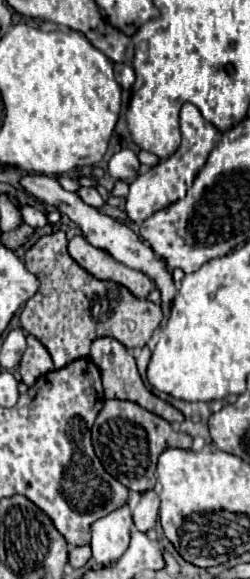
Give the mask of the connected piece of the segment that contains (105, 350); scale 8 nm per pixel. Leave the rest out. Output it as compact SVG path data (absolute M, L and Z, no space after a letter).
M104 336L104 338L96 338L92 342L92 352L90 352L90 358L92 362L100 368L102 372L102 382L104 382L104 398L120 398L120 400L132 400L132 402L138 402L140 406L144 406L146 410L162 416L164 420L168 422L184 422L184 416L180 410L176 410L172 404L160 400L158 396L154 396L142 382L140 374L138 374L138 368L136 368L136 362L134 362L134 356L130 356L130 352L116 340L116 338L110 338L110 336Z

